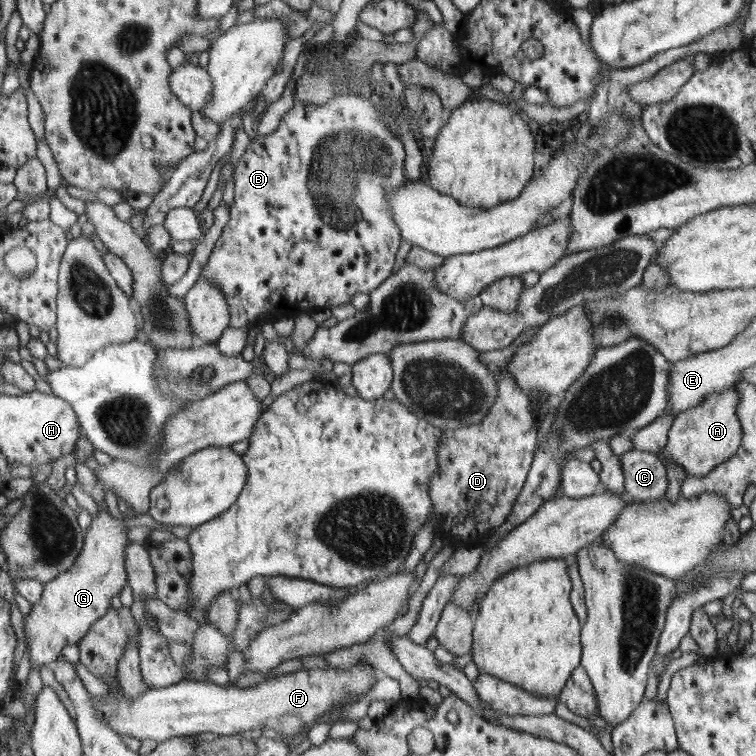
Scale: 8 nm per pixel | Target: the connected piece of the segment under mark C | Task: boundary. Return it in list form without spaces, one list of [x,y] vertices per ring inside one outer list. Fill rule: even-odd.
[[[632,449],[619,458],[624,472],[625,493],[633,502],[665,498],[668,476],[658,454]]]

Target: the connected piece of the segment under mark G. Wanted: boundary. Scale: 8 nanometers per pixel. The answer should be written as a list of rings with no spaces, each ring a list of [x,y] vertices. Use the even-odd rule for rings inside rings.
[[[106,500],[104,502],[104,508],[98,506],[98,517],[92,518],[83,549],[74,566],[44,585],[42,598],[32,605],[30,613],[24,618],[25,647],[30,652],[31,667],[40,669],[44,664],[56,661],[64,646],[84,638],[92,625],[106,614],[112,597],[119,596],[129,582],[126,549],[132,541],[128,539],[128,527],[123,525],[125,517],[114,518],[106,506]]]

